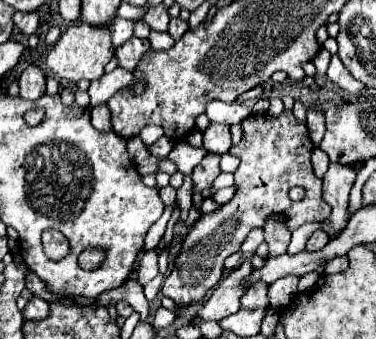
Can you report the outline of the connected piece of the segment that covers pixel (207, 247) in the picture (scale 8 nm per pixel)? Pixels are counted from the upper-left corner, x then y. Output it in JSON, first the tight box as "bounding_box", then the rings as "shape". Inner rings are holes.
{"bounding_box":[162,109,330,303],"shape":[[[284,109],[278,117],[272,117],[270,113],[254,113],[242,121],[242,129],[244,139],[230,149],[232,155],[240,157],[240,165],[234,173],[234,197],[194,223],[176,257],[174,271],[162,283],[162,293],[174,303],[202,301],[222,279],[224,259],[240,251],[240,245],[252,229],[264,229],[270,215],[282,215],[290,231],[304,223],[324,221],[330,215],[330,205],[322,197],[322,179],[314,175],[310,165],[314,143],[306,123],[296,121],[292,111]],[[294,185],[306,189],[306,197],[298,203],[288,197],[288,189]]]}

